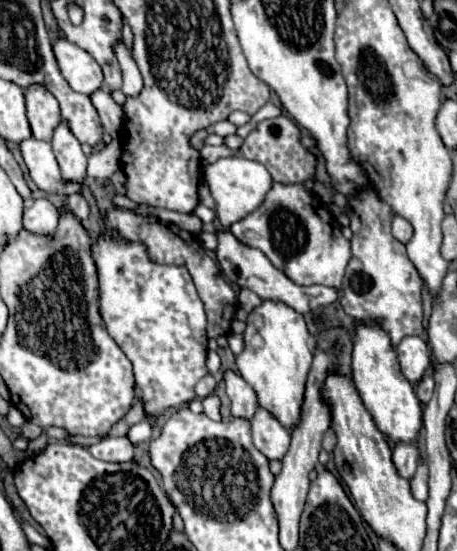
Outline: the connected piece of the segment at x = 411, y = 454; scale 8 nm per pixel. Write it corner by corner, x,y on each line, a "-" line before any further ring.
417,442
413,444
395,444
393,446
393,462
395,462
395,468
397,472
411,480
413,474
415,474
415,468
417,468
417,462
419,462
419,448
417,448

